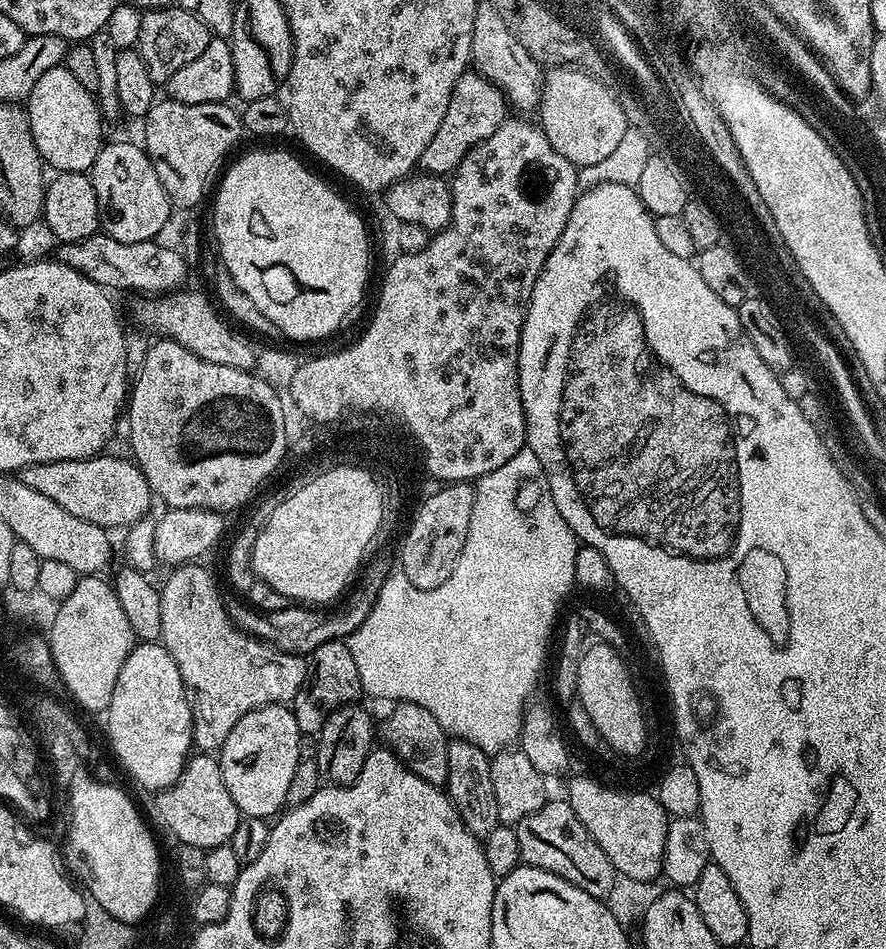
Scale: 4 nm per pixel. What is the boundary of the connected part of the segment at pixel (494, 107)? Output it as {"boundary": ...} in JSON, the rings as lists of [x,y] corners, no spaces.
{"boundary":[[[469,70],[460,75],[450,98],[450,106],[446,106],[446,118],[430,138],[430,146],[422,150],[419,167],[425,173],[444,178],[455,172],[462,158],[476,144],[481,144],[486,138],[498,130],[509,115],[510,105],[504,97],[504,92],[476,70]]]}

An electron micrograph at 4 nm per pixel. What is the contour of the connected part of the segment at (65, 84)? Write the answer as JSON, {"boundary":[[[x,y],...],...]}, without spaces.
{"boundary":[[[66,67],[46,70],[34,90],[30,90],[26,101],[28,125],[34,146],[41,160],[49,169],[56,172],[87,173],[94,158],[98,158],[105,143],[104,127],[99,103],[93,92],[86,90],[74,74]]]}

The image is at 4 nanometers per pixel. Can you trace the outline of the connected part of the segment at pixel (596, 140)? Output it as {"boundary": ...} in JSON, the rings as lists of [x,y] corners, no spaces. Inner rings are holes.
{"boundary":[[[552,66],[543,73],[543,87],[538,105],[538,125],[546,134],[550,146],[562,154],[577,169],[583,170],[602,162],[622,142],[630,119],[615,92],[604,92],[592,80]]]}

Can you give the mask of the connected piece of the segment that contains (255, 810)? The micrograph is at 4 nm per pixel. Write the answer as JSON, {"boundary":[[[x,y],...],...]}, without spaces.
{"boundary":[[[267,704],[238,718],[234,730],[230,730],[226,742],[218,749],[218,759],[222,770],[222,782],[226,782],[226,790],[230,790],[230,798],[234,798],[234,806],[238,806],[241,814],[272,818],[285,807],[286,789],[294,779],[294,766],[298,766],[301,760],[300,736],[298,722],[288,704]]]}

